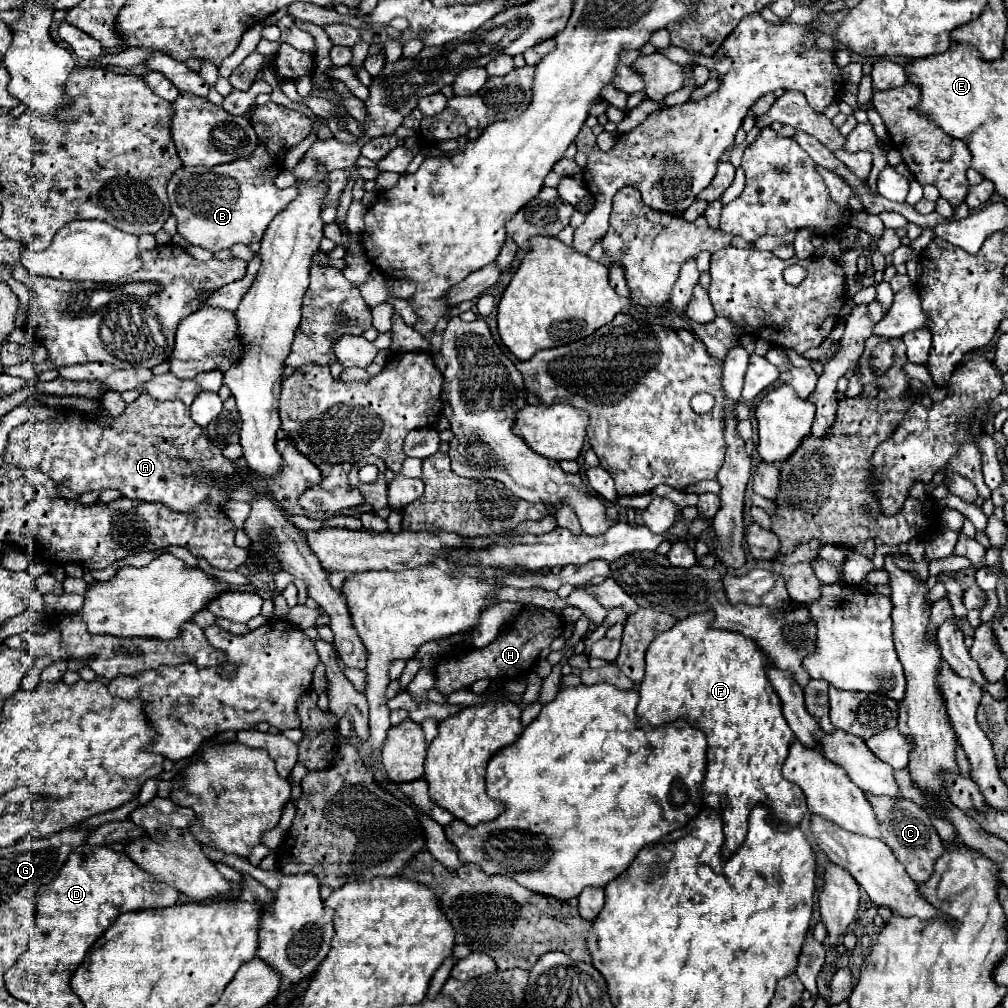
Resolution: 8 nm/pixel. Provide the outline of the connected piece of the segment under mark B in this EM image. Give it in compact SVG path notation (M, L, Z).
M274 102L256 106L252 126L258 136L256 150L242 160L220 166L182 166L168 180L168 200L172 216L178 222L178 234L192 246L210 252L232 248L234 244L260 242L272 218L298 195L298 187L285 189L274 185L274 178L284 168L284 156L300 144L312 130L310 118Z

